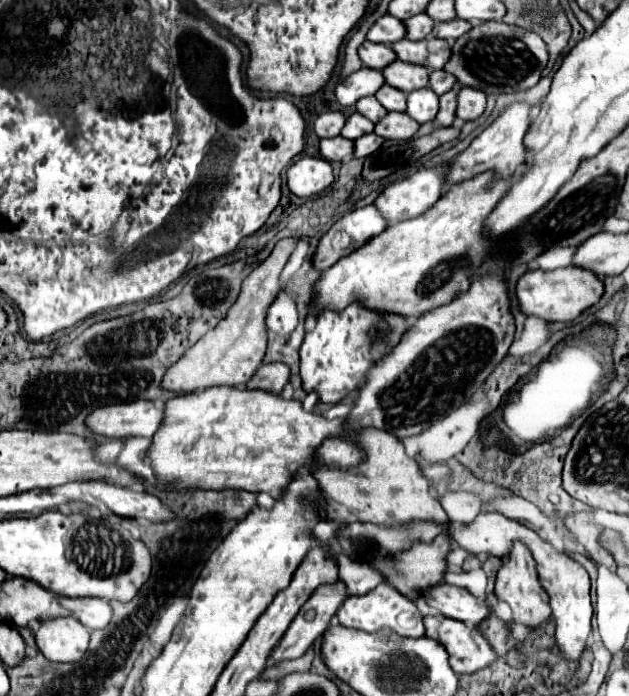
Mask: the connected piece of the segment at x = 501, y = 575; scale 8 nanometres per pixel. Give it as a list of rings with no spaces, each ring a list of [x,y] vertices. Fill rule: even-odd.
[[[513,543],[513,549],[503,559],[503,563],[497,571],[497,579],[495,579],[495,595],[497,595],[497,599],[509,603],[509,607],[513,611],[513,621],[523,623],[525,627],[537,627],[543,619],[547,619],[551,615],[549,597],[547,597],[545,589],[541,589],[533,555],[529,553],[529,549],[523,543]]]

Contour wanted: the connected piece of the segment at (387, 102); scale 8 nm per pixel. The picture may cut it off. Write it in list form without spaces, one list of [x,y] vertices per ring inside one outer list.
[[[383,85],[375,97],[387,111],[405,111],[405,107],[407,107],[405,93],[391,87],[391,85]]]

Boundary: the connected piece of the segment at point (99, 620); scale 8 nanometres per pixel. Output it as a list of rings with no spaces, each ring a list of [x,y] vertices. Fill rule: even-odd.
[[[63,597],[61,605],[75,613],[75,617],[89,629],[105,629],[113,617],[113,609],[109,601],[97,597]]]

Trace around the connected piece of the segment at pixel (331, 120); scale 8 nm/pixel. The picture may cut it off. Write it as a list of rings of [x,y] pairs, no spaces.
[[[327,111],[315,119],[313,129],[315,129],[317,137],[337,137],[343,123],[345,123],[345,117],[341,111]]]

